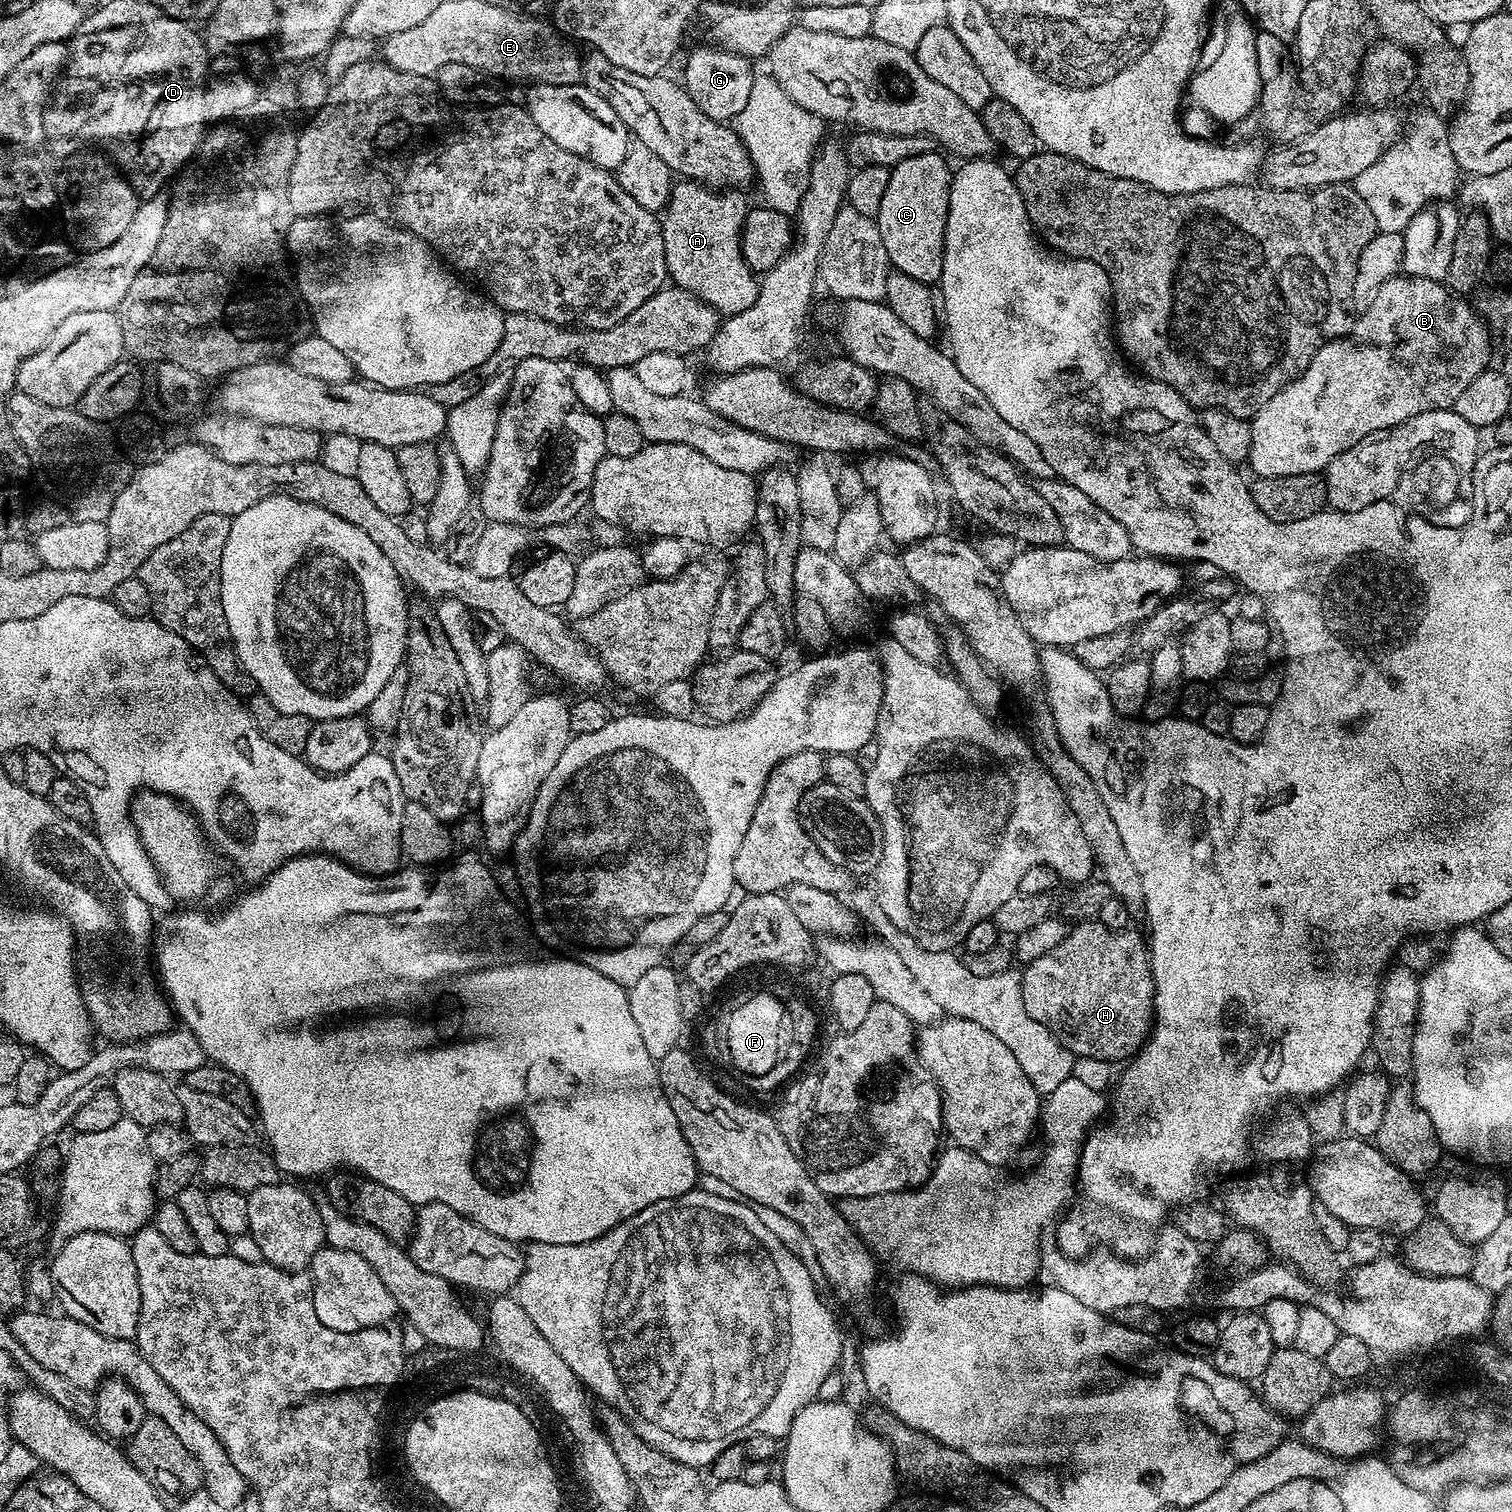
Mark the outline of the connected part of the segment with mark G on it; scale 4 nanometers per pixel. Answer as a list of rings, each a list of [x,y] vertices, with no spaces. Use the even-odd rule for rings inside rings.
[[[715,46],[704,47],[708,48],[694,49],[684,64],[684,89],[690,94],[690,98],[694,98],[702,114],[713,116],[721,122],[735,121],[736,116],[742,114],[742,109],[746,107],[746,101],[750,99],[750,86],[757,75],[752,69],[753,61],[749,57],[739,56]]]

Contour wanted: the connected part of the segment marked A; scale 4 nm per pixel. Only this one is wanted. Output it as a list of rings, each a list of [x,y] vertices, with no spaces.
[[[681,179],[673,183],[668,207],[662,216],[664,253],[671,283],[677,288],[685,288],[724,318],[754,306],[754,298],[758,298],[760,289],[757,273],[746,262],[740,245],[740,237],[744,234],[744,219],[748,217],[750,207],[749,201],[744,201],[744,194],[740,190],[717,190],[707,184],[698,184],[695,180]]]

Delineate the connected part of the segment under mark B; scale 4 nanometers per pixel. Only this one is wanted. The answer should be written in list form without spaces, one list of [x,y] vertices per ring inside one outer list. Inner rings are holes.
[[[1407,274],[1391,276],[1389,280],[1382,282],[1370,306],[1359,313],[1351,332],[1343,336],[1341,340],[1331,340],[1330,343],[1322,345],[1318,354],[1314,354],[1308,369],[1297,380],[1290,382],[1282,390],[1278,390],[1278,394],[1274,394],[1274,398],[1270,398],[1270,402],[1266,402],[1266,406],[1262,406],[1262,410],[1258,410],[1256,415],[1251,417],[1252,437],[1250,438],[1250,454],[1246,461],[1247,467],[1252,467],[1257,477],[1305,476],[1311,472],[1320,474],[1327,469],[1328,463],[1334,457],[1350,450],[1350,446],[1358,446],[1358,442],[1362,442],[1368,436],[1398,426],[1414,418],[1414,414],[1426,414],[1430,410],[1439,408],[1452,408],[1458,394],[1462,394],[1462,390],[1466,390],[1466,386],[1470,386],[1470,382],[1474,382],[1474,378],[1478,378],[1478,374],[1482,374],[1489,367],[1488,359],[1492,356],[1492,340],[1488,335],[1490,335],[1488,325],[1476,313],[1471,303],[1463,295],[1449,290],[1441,281],[1427,280]]]

